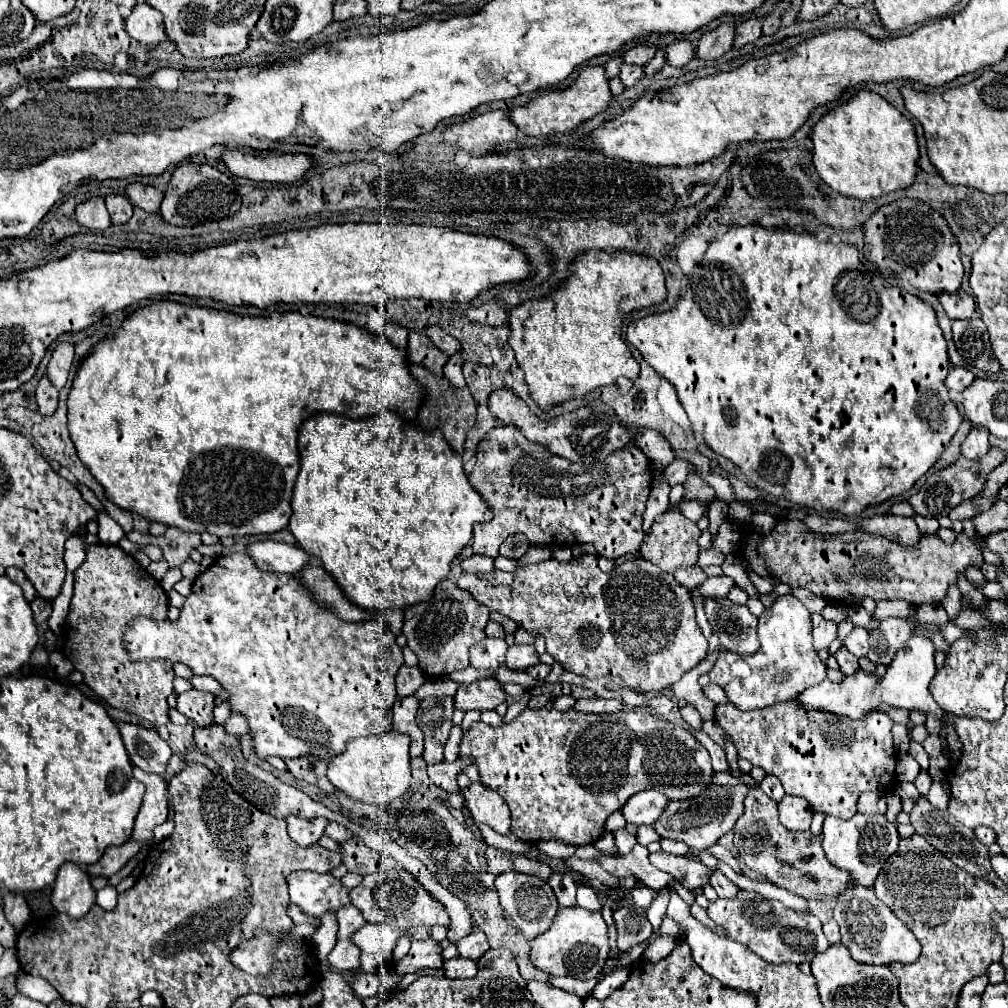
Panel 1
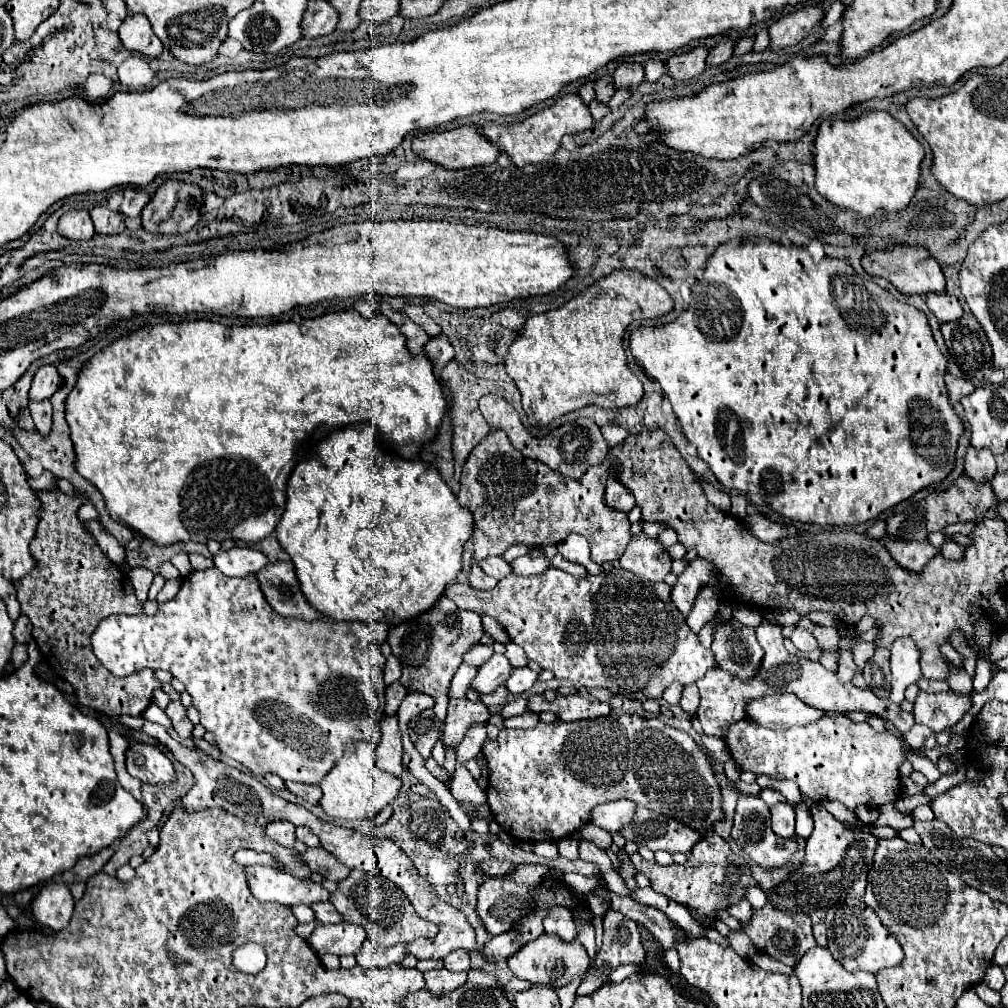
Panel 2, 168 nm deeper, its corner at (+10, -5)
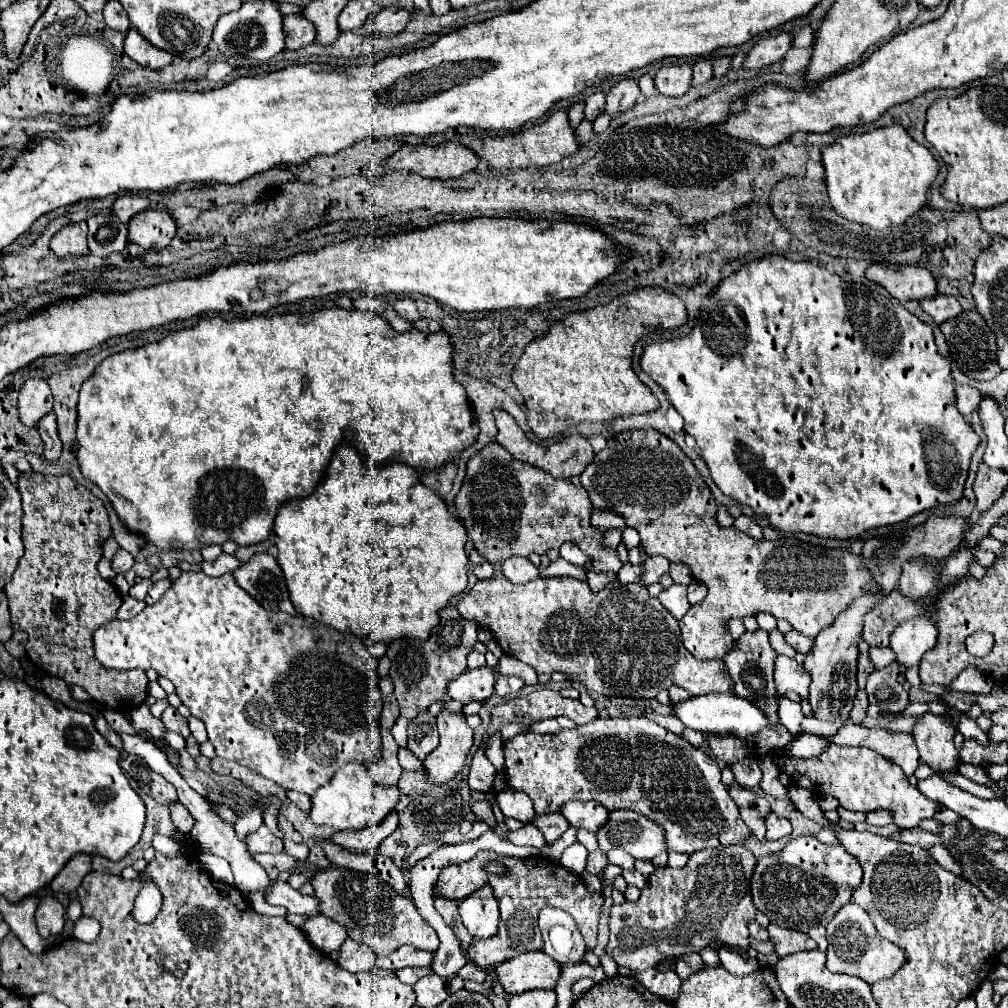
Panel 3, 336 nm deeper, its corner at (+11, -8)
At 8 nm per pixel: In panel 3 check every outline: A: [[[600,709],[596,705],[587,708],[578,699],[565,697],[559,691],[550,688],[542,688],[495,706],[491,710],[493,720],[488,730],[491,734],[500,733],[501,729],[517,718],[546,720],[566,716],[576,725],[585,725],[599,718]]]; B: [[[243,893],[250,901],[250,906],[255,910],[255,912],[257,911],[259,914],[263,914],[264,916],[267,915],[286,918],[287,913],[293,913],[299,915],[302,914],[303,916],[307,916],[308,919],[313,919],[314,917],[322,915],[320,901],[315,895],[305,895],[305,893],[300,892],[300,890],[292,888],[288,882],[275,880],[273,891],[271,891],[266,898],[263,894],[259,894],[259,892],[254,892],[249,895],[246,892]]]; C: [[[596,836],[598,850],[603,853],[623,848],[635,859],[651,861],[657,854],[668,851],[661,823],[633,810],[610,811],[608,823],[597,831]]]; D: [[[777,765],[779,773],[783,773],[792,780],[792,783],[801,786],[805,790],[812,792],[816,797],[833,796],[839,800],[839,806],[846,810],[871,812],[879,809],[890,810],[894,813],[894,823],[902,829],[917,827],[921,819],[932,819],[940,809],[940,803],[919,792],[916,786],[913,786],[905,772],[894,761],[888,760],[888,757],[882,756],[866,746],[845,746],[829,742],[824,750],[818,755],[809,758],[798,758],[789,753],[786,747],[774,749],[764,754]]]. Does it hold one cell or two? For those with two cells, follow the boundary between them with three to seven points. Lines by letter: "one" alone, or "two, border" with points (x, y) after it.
A: one
B: two, border (266, 898), (269, 903), (281, 905), (288, 912)
C: one
D: one

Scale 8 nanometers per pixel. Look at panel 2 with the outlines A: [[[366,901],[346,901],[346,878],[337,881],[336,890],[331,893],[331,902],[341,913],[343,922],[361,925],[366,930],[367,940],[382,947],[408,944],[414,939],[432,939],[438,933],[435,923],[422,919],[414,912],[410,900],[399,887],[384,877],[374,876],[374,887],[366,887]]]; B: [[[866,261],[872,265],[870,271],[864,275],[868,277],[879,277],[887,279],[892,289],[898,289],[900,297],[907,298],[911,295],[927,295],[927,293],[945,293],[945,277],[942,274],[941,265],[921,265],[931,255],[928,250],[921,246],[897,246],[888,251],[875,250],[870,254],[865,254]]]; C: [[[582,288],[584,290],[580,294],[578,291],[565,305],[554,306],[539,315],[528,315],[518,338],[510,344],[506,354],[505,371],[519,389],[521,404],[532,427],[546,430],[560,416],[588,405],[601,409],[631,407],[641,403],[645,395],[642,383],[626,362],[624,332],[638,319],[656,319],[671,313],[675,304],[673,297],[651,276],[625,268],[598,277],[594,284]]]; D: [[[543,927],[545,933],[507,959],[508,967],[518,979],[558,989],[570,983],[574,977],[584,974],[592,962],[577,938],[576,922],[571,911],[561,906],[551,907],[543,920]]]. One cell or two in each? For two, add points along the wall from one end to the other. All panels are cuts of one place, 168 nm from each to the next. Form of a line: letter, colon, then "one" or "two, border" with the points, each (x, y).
A: one
B: one
C: one
D: two, border (545, 932), (566, 942), (577, 938)

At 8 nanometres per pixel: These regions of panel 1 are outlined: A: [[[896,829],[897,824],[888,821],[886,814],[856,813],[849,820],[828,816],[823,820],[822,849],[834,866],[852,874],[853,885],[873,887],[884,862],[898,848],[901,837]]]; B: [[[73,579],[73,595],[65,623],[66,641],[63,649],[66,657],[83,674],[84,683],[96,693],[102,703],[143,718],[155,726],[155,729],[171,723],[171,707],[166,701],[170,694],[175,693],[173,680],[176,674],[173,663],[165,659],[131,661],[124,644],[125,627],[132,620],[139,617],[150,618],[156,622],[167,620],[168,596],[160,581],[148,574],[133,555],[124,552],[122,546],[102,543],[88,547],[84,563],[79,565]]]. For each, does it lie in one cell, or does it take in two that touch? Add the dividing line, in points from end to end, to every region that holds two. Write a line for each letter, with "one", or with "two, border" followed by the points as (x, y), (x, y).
A: one
B: one

